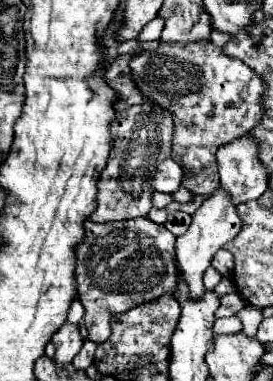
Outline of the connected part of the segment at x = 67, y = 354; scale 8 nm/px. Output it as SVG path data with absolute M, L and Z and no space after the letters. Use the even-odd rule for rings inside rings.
M64 323L54 335L52 335L52 343L56 345L56 355L54 355L54 363L56 365L68 365L74 355L80 351L82 347L82 337L80 337L80 331L78 331L78 325L72 325L72 323Z

